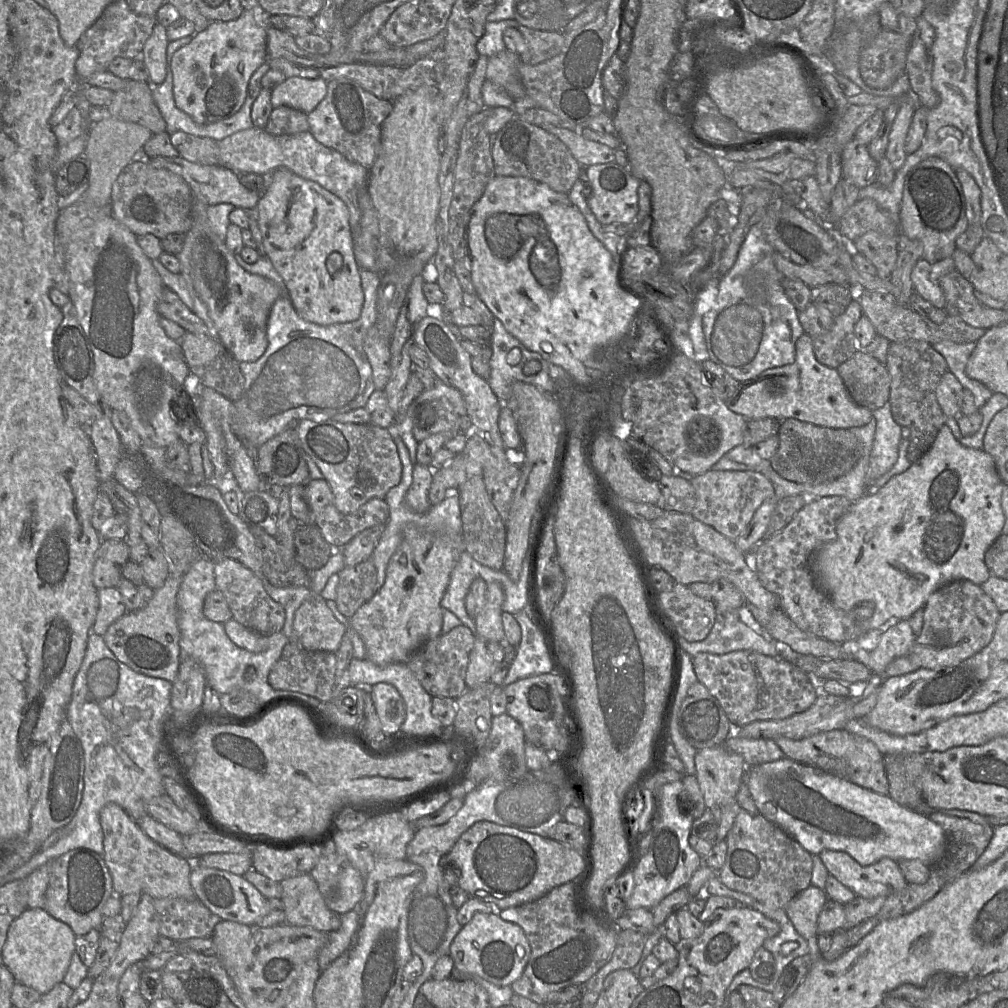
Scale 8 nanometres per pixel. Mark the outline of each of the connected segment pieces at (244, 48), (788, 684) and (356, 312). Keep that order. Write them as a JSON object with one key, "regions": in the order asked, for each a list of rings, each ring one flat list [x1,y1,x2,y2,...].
{"regions":[[[260,5,244,10,242,15,232,21,211,21,206,29,197,31,193,40,177,50,171,62,173,73,173,94,176,106,187,113,197,124,207,125,228,119,243,106,249,81,253,73,266,61,267,26,262,25]],[[739,650,723,655,707,652,693,657,697,679,720,703,734,728,741,728,755,721,783,720,808,710,817,700,815,688,808,674,779,657,766,656,750,650]],[[279,168,269,177,255,217,265,255,282,277,288,298,302,319,326,326,360,317,364,304,360,267,353,250,349,210,339,197,317,182]]]}

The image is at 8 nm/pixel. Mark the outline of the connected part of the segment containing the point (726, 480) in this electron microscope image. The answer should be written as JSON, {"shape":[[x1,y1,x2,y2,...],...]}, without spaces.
{"shape":[[712,470,696,475,691,481,696,494,696,504,692,516,711,526,716,531,736,540,745,530,761,504,775,496,771,481,756,471]]}

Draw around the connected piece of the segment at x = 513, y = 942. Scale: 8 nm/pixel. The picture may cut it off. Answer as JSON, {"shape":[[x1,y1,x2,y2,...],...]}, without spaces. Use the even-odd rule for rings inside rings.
{"shape":[[477,912,454,938,449,955,460,972,477,975,497,986,510,986,523,974,531,946,519,925,503,920,498,913]]}

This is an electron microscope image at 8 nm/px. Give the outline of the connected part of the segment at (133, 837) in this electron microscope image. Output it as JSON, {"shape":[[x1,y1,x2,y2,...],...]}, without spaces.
{"shape":[[108,803,100,811,104,835,104,861,112,877,113,892,121,897,146,893,156,898,197,899,190,882,193,861,181,858,150,839,118,804]]}

